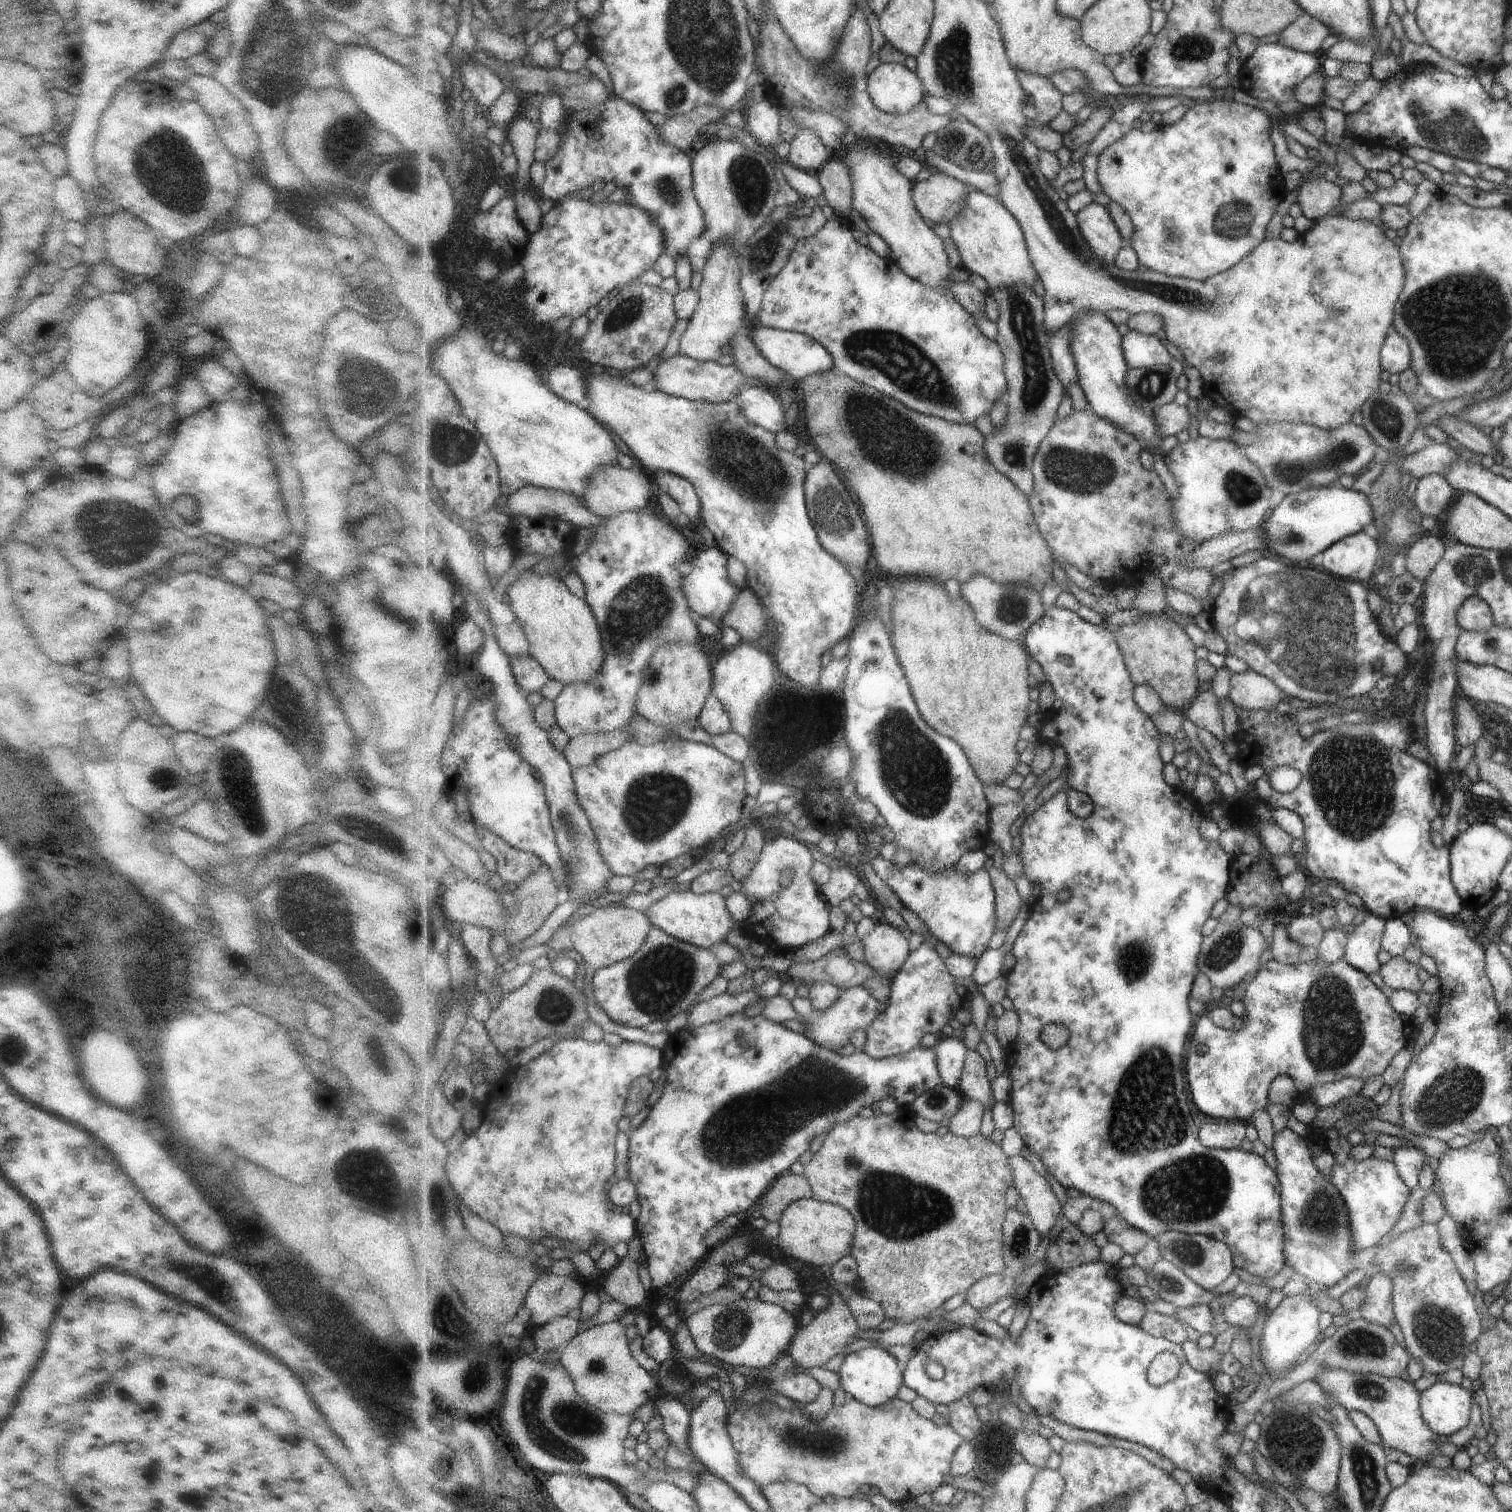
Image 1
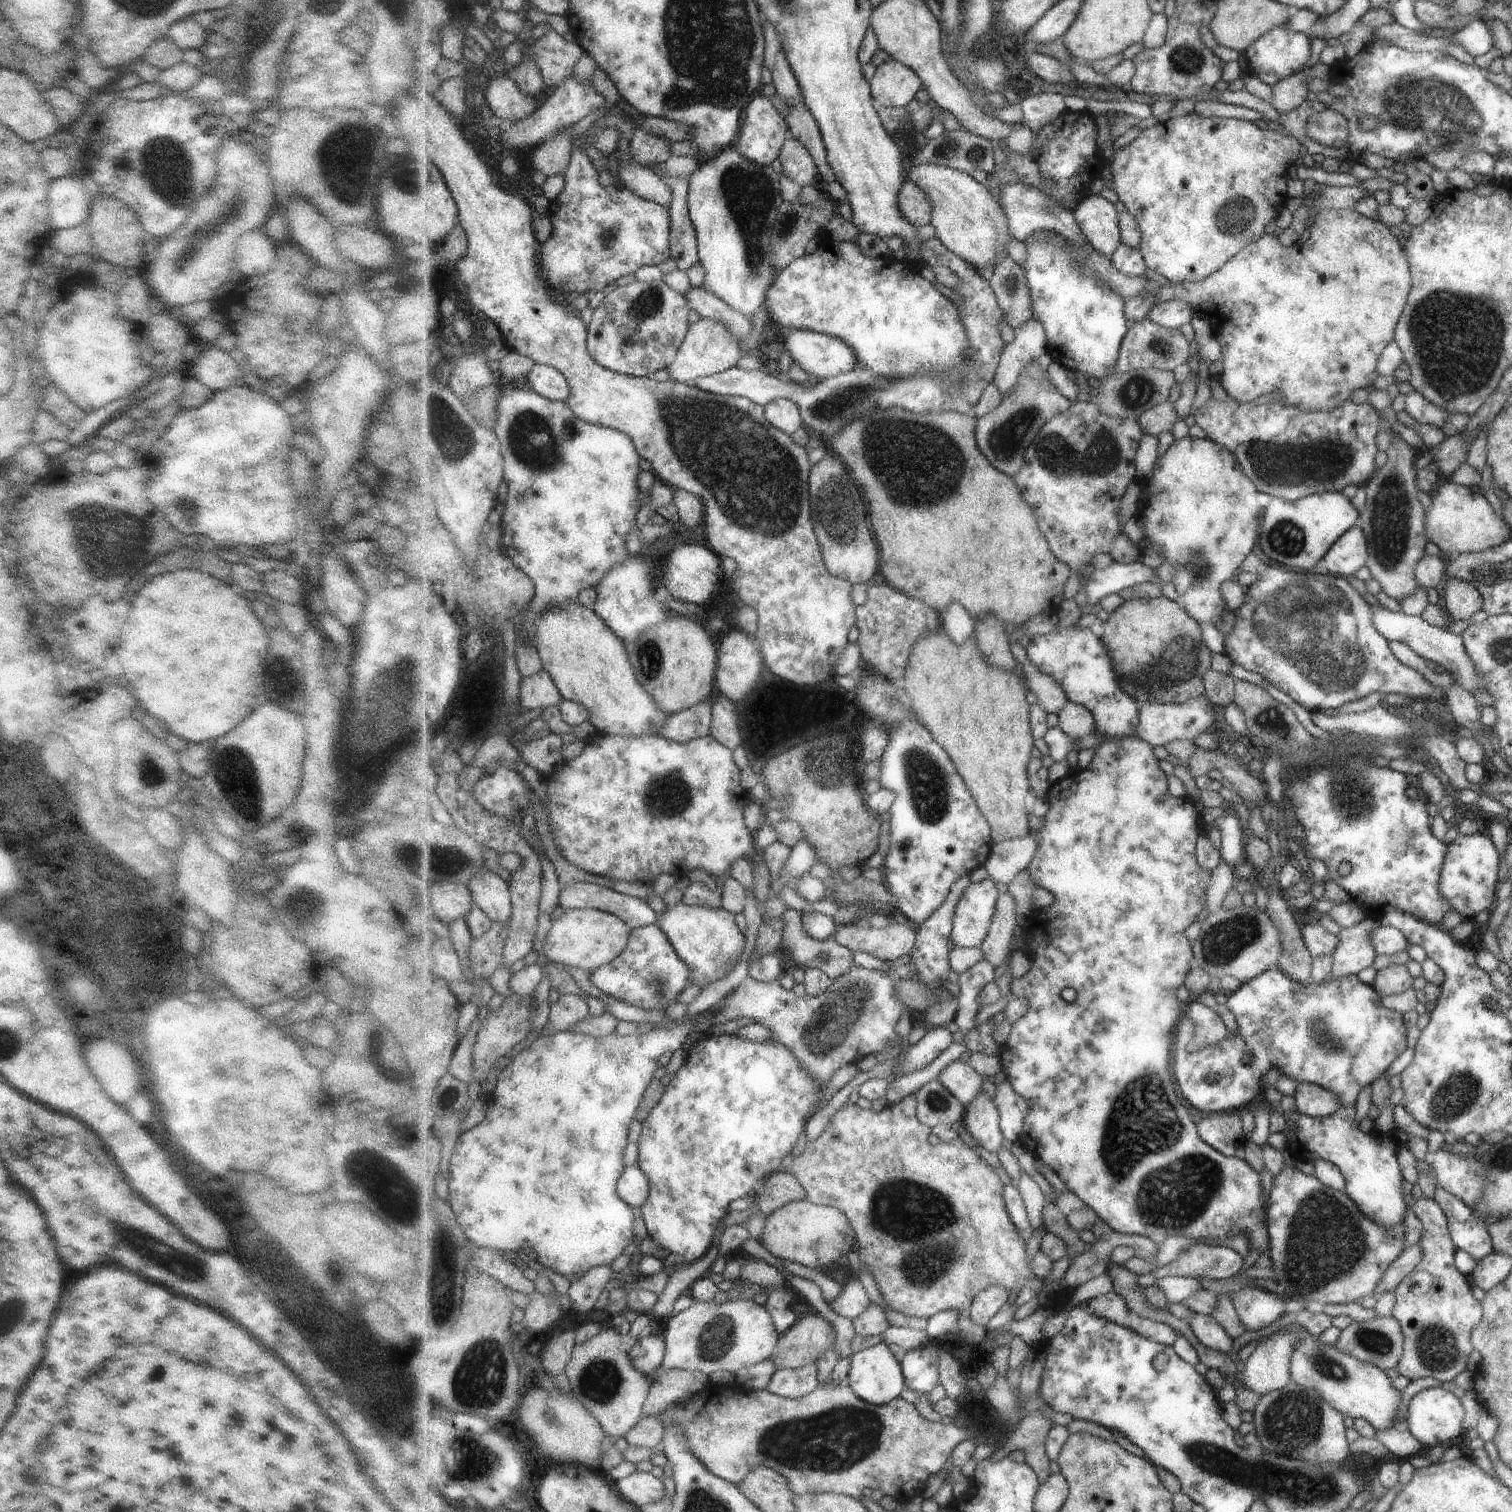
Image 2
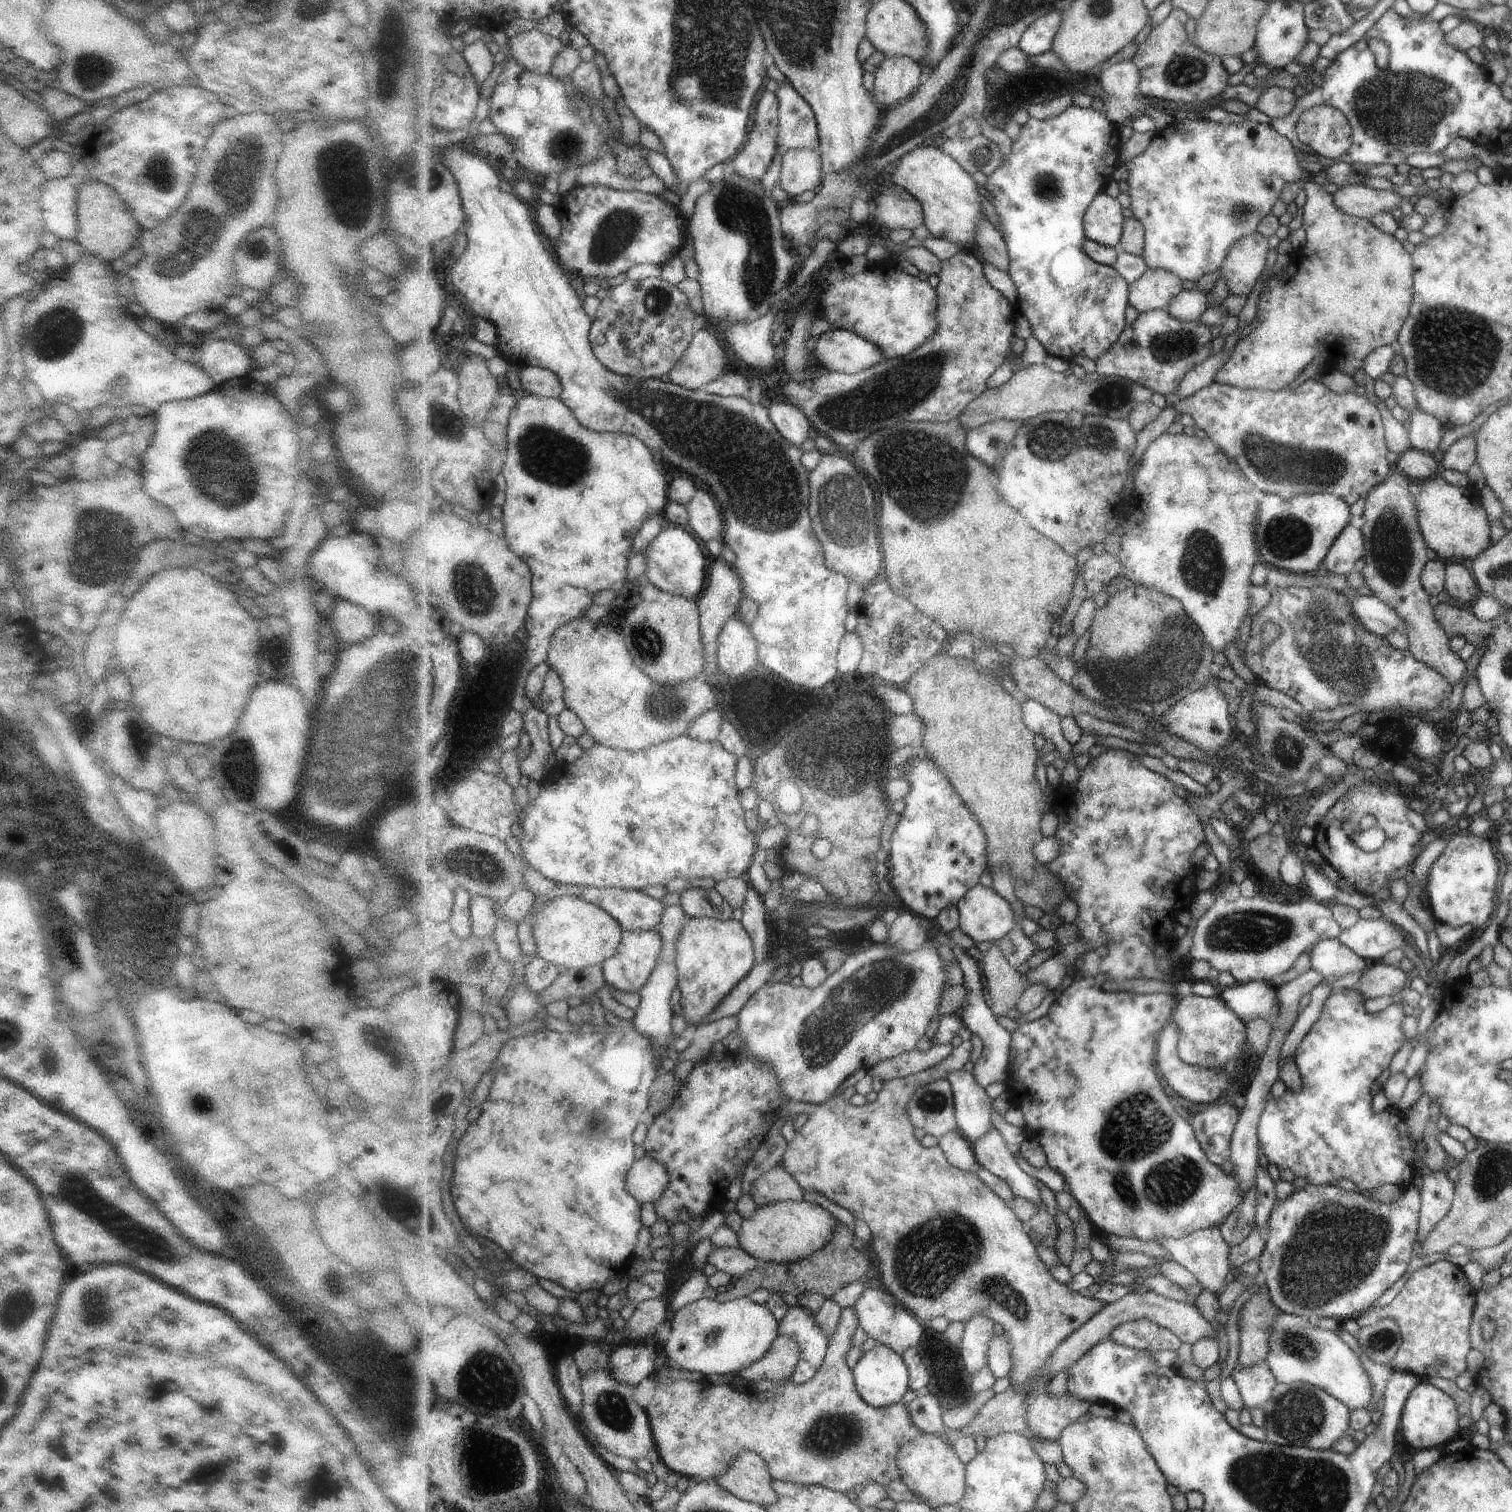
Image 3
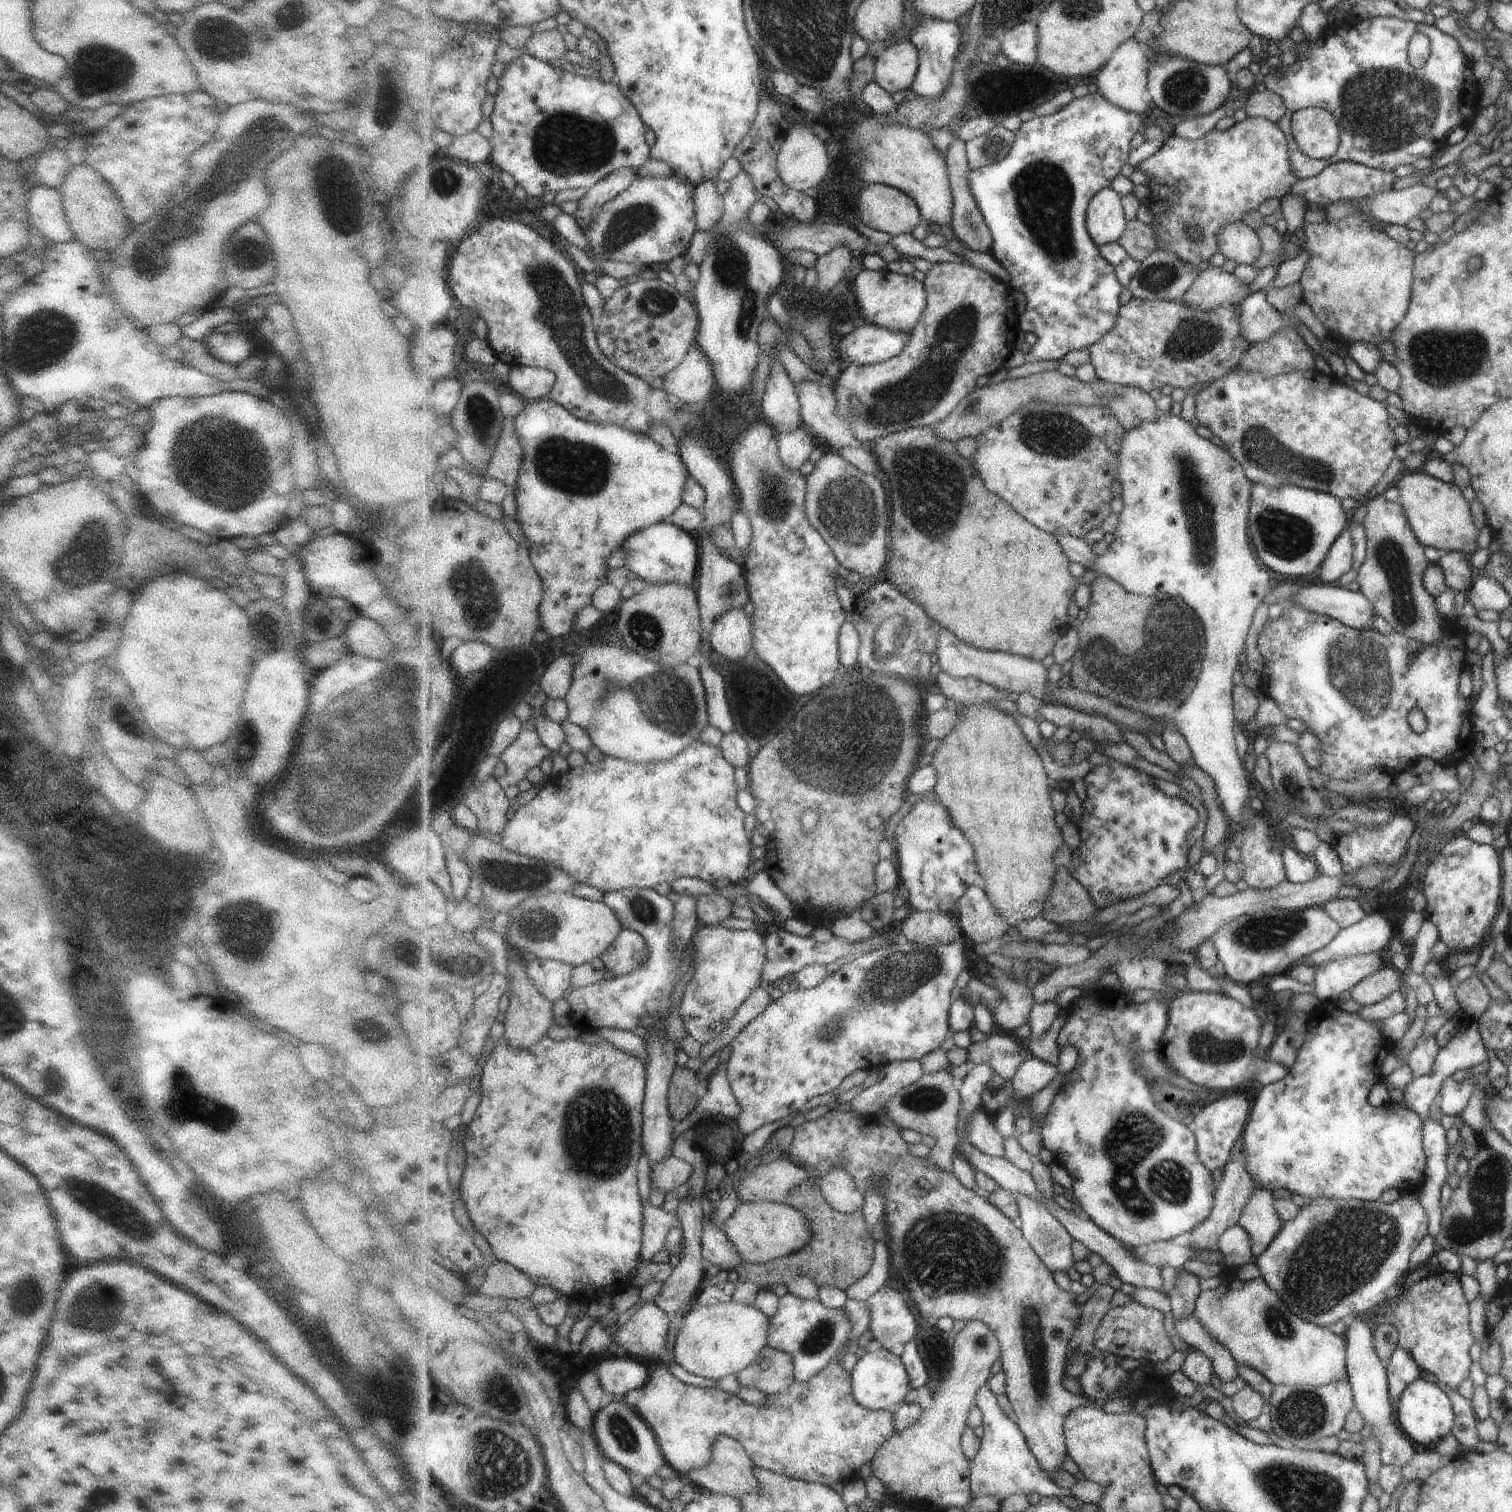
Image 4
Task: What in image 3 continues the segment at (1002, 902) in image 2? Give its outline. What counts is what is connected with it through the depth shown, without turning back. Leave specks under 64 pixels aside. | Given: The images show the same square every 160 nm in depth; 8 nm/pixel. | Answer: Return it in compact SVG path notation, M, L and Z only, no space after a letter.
M995 945L985 952L981 962L992 1011L1005 1016L1016 1008L1017 1001L1029 986L1025 970L1011 966L1003 951Z

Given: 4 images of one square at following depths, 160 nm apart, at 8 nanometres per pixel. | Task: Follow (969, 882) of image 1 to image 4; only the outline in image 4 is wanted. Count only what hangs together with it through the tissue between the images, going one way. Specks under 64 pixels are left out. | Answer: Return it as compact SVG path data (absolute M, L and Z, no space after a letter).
M981 883L965 892L959 902L956 917L964 934L974 943L989 942L993 938L1001 938L1003 932L1012 931Z

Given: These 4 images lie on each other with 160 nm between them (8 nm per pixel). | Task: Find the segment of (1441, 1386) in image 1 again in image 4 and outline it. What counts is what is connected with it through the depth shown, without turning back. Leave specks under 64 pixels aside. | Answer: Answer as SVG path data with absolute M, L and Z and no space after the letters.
M1419 1377L1411 1381L1401 1393L1393 1417L1400 1432L1409 1442L1417 1442L1430 1449L1440 1438L1450 1433L1454 1412L1447 1391Z

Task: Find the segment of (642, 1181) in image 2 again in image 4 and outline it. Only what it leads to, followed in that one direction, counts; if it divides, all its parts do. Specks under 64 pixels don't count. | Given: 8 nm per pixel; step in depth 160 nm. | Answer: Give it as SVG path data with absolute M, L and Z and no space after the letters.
M671 1155L654 1166L650 1174L650 1184L653 1189L659 1189L664 1193L671 1192L681 1184L685 1184L691 1174L693 1174L693 1164Z

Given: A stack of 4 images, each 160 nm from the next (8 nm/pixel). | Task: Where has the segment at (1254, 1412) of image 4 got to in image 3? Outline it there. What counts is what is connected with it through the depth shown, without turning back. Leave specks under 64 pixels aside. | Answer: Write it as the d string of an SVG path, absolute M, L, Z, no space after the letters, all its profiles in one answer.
M1266 1358L1248 1367L1237 1364L1231 1376L1236 1380L1246 1409L1249 1410L1261 1407L1278 1385Z

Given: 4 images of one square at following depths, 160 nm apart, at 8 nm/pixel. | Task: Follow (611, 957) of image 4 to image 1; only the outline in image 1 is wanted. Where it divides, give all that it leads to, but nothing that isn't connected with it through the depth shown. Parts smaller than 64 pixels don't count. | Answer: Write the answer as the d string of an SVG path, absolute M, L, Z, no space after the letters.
M653 927L635 955L596 971L591 986L596 1002L611 1020L642 1029L655 1020L667 1022L681 1010L691 1010L698 1003L699 994L721 974L723 966L741 958L741 950L725 941L709 948L696 947Z

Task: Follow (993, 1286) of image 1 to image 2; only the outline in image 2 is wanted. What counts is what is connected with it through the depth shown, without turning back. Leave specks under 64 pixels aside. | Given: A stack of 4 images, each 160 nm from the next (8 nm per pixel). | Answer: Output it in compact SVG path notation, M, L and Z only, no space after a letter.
M989 1287L976 1296L970 1306L968 1315L979 1326L985 1327L991 1318L1007 1304L1010 1290L1007 1287Z

